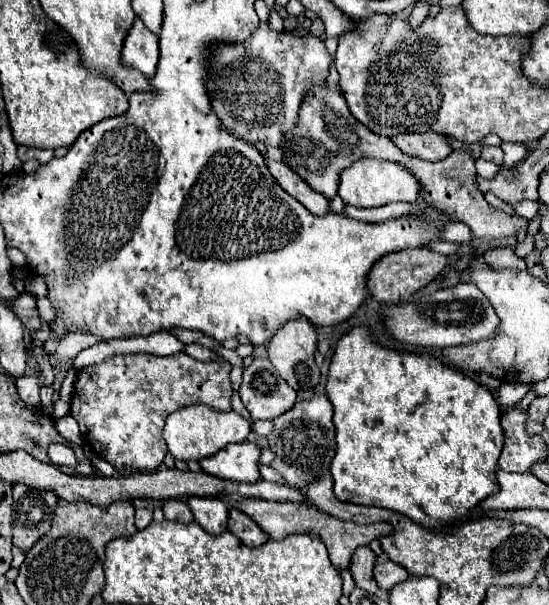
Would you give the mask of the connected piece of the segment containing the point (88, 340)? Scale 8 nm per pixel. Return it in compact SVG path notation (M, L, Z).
M66 334L62 340L56 338L48 338L42 344L42 352L50 358L54 358L54 362L68 362L72 358L76 358L76 354L88 346L98 344L100 338L92 336L92 334Z

